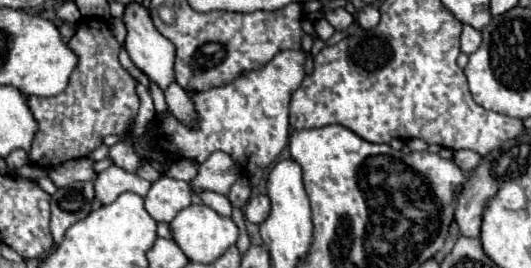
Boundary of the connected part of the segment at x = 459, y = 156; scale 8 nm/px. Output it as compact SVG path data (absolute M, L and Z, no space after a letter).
M454 151L454 155L452 155L452 161L462 169L462 171L472 171L478 163L480 163L480 155L478 153L474 153L474 151Z

